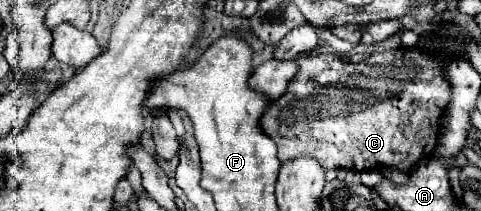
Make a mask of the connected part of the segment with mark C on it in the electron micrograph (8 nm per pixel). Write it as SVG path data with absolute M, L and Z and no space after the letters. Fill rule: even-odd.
M421 52L409 54L415 66L413 80L397 80L397 78L367 78L367 76L335 76L335 78L319 78L315 80L305 94L291 94L285 92L279 100L273 100L269 108L263 112L259 124L263 132L275 140L277 144L277 158L281 162L293 160L297 156L313 156L321 160L325 170L329 168L345 168L345 170L371 170L375 166L395 166L399 170L411 170L415 162L429 156L437 144L439 132L439 118L447 100L451 96L451 86L441 76L445 64L439 60L431 60ZM343 90L349 90L347 96Z

